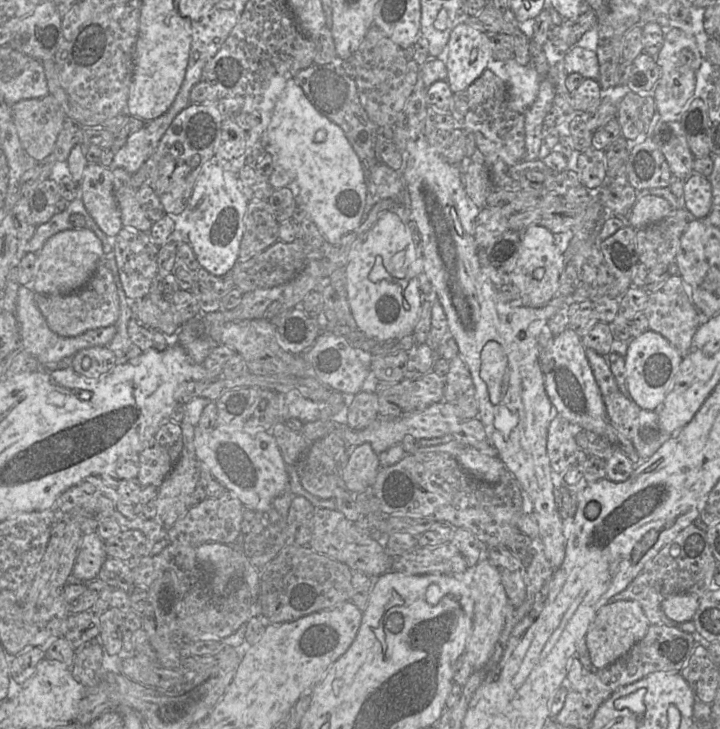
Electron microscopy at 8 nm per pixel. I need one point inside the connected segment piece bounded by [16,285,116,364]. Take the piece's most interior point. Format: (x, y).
(36, 337)

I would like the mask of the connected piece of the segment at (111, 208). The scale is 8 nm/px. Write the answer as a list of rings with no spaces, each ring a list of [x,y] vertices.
[[[88,164],[79,184],[81,199],[90,216],[105,235],[115,237],[124,226],[113,193],[112,169]]]

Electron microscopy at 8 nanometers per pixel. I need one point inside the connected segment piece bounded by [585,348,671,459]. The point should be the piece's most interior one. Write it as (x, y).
(641, 426)

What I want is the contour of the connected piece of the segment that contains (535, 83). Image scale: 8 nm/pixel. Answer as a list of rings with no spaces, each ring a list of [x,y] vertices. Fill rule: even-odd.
[[[513,57],[503,61],[507,63],[507,85],[513,105],[528,109],[538,96],[542,77],[532,65],[521,65]]]

